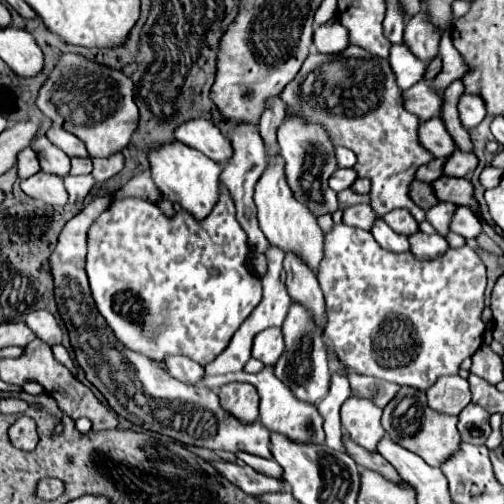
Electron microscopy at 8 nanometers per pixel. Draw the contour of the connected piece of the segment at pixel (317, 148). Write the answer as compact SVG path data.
M285 115L285 119L277 127L277 145L279 155L285 159L285 173L295 199L305 203L315 215L337 211L337 195L327 185L327 179L339 165L335 161L335 145L331 137L327 137L327 129L323 129L323 125L319 123L309 123L299 115Z

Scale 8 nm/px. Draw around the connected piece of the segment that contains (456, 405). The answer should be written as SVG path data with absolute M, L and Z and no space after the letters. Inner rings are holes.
M459 375L439 377L439 381L435 381L431 389L427 389L427 399L431 409L449 415L459 415L463 405L471 401L469 383Z

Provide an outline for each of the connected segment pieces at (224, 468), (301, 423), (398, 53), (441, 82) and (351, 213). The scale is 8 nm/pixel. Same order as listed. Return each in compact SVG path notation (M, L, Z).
M217 461L211 463L227 481L231 481L233 485L241 487L247 495L265 495L265 493L277 493L285 489L285 481L283 479L275 479L275 477L267 477L247 465L237 465L237 463L225 463L225 461Z
M265 365L259 373L246 373L243 370L229 375L218 375L203 377L201 385L209 389L220 388L221 385L230 382L247 382L255 385L255 389L259 391L261 397L261 423L269 429L269 431L277 431L287 435L293 441L299 443L323 443L325 441L325 433L323 433L323 417L319 415L315 405L307 405L305 401L299 401L291 389L287 389L287 385L283 385L283 381L279 381L279 377L275 377L275 369L271 365Z
M403 43L391 47L389 63L391 63L391 69L397 77L397 85L401 89L413 87L419 79L425 77L425 71L427 71L427 65L423 65L423 61L419 61L411 53L411 49L407 49L407 45L403 45Z
M451 19L449 29L447 29L447 31L443 33L443 37L441 37L439 57L443 59L443 69L441 69L441 73L431 81L431 87L433 87L435 91L441 91L441 89L445 89L451 81L461 79L461 77L465 75L465 71L467 71L467 65L463 63L461 55L457 53L457 49L455 49L453 43L451 43L451 27L453 27L453 23L455 23L455 19Z
M359 203L359 205L347 207L343 211L343 223L351 225L351 227L365 229L365 231L371 231L371 225L375 225L377 219L379 217L375 215L375 211L371 209L371 205L367 205L367 203Z

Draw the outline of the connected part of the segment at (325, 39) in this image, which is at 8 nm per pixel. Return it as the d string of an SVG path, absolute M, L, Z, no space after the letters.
M337 17L331 19L331 21L327 21L325 25L317 27L315 35L313 35L313 41L315 41L317 51L329 53L329 55L341 53L349 45L349 41L347 41L347 29L343 29L343 25L339 25Z

